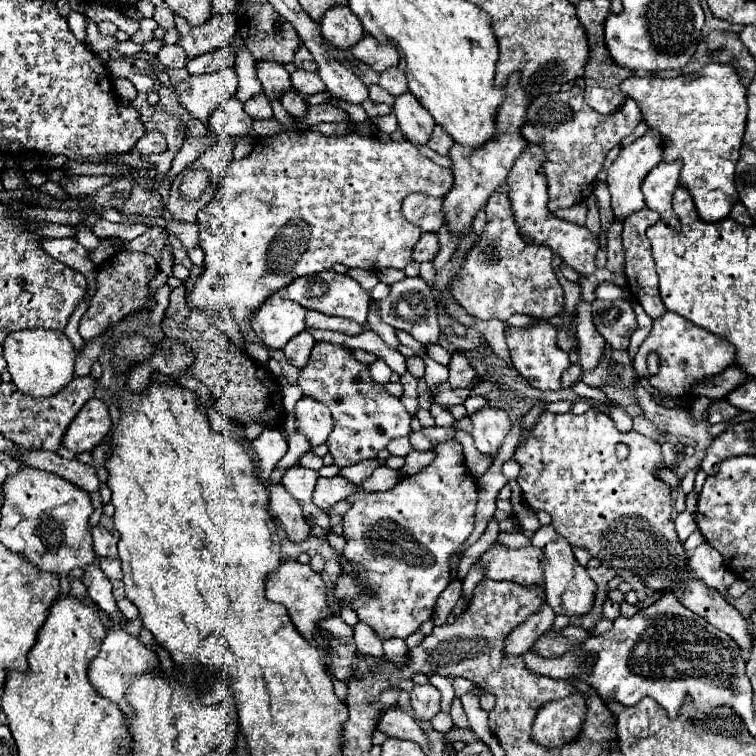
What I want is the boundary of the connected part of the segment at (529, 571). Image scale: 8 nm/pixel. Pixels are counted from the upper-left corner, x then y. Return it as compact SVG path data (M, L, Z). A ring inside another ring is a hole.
M494 544L478 564L486 568L486 578L510 580L520 586L544 586L542 560L544 552L536 546L512 550L504 544Z

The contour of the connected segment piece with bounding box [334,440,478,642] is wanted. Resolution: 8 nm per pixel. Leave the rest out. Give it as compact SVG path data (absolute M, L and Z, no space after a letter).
M448 440L438 444L434 462L414 476L404 476L392 490L352 494L350 510L344 514L346 548L342 556L358 574L358 588L334 588L338 606L350 604L360 622L368 624L384 642L388 638L406 638L432 618L440 592L450 584L450 556L466 542L474 530L474 512L478 502L476 480L464 466L460 442Z

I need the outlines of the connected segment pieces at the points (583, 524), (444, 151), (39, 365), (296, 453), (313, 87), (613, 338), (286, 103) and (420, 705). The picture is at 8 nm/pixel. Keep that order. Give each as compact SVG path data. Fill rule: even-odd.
M594 408L580 416L542 410L540 420L516 446L512 460L520 464L518 484L526 504L534 510L548 512L554 530L572 546L588 548L592 556L610 564L610 568L618 564L624 570L640 574L656 592L678 592L684 606L706 618L718 630L728 632L744 654L750 652L754 640L740 612L728 600L708 592L698 580L692 580L686 568L676 566L676 562L684 564L686 554L670 520L674 510L670 486L654 476L654 470L662 466L660 444L634 430L628 434L618 432L610 416ZM618 444L628 446L630 454L626 460L616 458Z
M434 128L434 136L432 136L432 140L428 142L428 146L430 146L434 152L438 152L438 154L448 156L450 146L452 146L452 138L450 138L448 134L440 132L440 128Z
M44 328L18 330L8 334L2 346L4 346L4 358L8 362L6 370L12 374L12 382L20 392L28 396L34 398L52 396L60 392L60 388L64 388L64 384L68 384L74 378L76 350L64 332Z
M292 432L290 436L288 436L288 452L284 454L284 458L276 464L276 468L290 468L290 466L294 466L294 464L300 464L300 458L306 454L306 452L310 452L312 450L312 446L310 446L310 442L308 442L308 438L302 434L302 432Z
M298 68L292 74L292 86L300 94L318 94L318 92L322 92L322 80L320 80L320 76L314 74L314 72L306 72L302 68Z
M594 300L594 324L614 350L626 350L632 332L638 328L636 312L628 300Z
M288 88L288 90L284 90L284 92L282 92L280 102L282 102L282 106L286 108L286 112L288 112L288 114L292 114L292 116L296 116L296 118L300 118L300 116L304 116L304 114L306 114L308 104L306 104L306 102L300 98L300 94L298 94L298 92L294 92L292 88Z
M416 684L410 692L410 700L416 716L422 720L430 720L440 712L440 690L432 684Z

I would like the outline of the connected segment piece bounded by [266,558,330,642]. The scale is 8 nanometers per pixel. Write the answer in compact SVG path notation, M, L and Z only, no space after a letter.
M282 558L280 566L274 572L270 572L266 578L266 598L284 604L288 608L288 614L296 630L310 642L312 642L312 624L316 624L320 616L330 616L330 608L324 592L326 592L326 584L320 578L320 574L310 568L310 564L300 564L288 558Z

